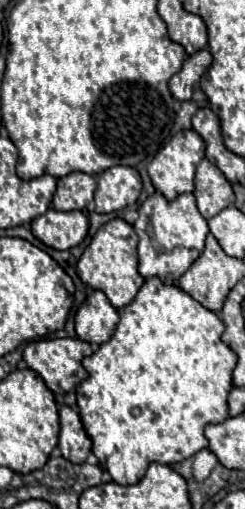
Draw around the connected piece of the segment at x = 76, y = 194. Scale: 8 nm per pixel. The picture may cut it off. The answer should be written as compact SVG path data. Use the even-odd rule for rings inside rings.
M75 171L57 181L53 207L59 211L85 209L95 193L95 177Z

